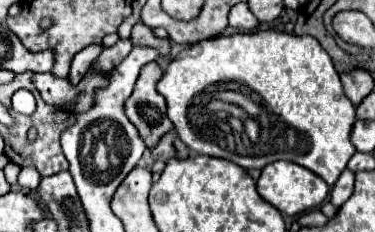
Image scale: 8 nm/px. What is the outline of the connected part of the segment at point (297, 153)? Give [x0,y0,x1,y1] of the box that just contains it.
[157,31,357,187]

